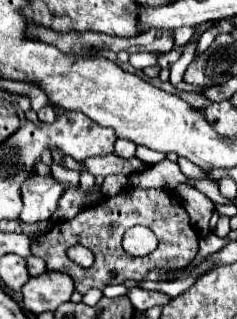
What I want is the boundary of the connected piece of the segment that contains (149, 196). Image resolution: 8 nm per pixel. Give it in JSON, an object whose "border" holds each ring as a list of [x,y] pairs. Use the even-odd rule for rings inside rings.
{"border":[[[126,186],[116,196],[104,198],[94,206],[86,206],[74,218],[54,224],[50,232],[32,240],[30,250],[34,256],[46,262],[48,272],[68,274],[74,280],[74,290],[84,294],[90,288],[104,290],[104,286],[108,284],[124,284],[126,280],[140,282],[156,266],[170,266],[176,270],[184,268],[198,254],[198,234],[192,228],[188,212],[174,192],[160,188],[142,190],[136,186]],[[136,224],[148,226],[158,238],[158,248],[142,258],[134,258],[122,248],[122,234]],[[74,244],[82,244],[94,252],[96,260],[92,268],[84,270],[66,256],[66,250]]]}

